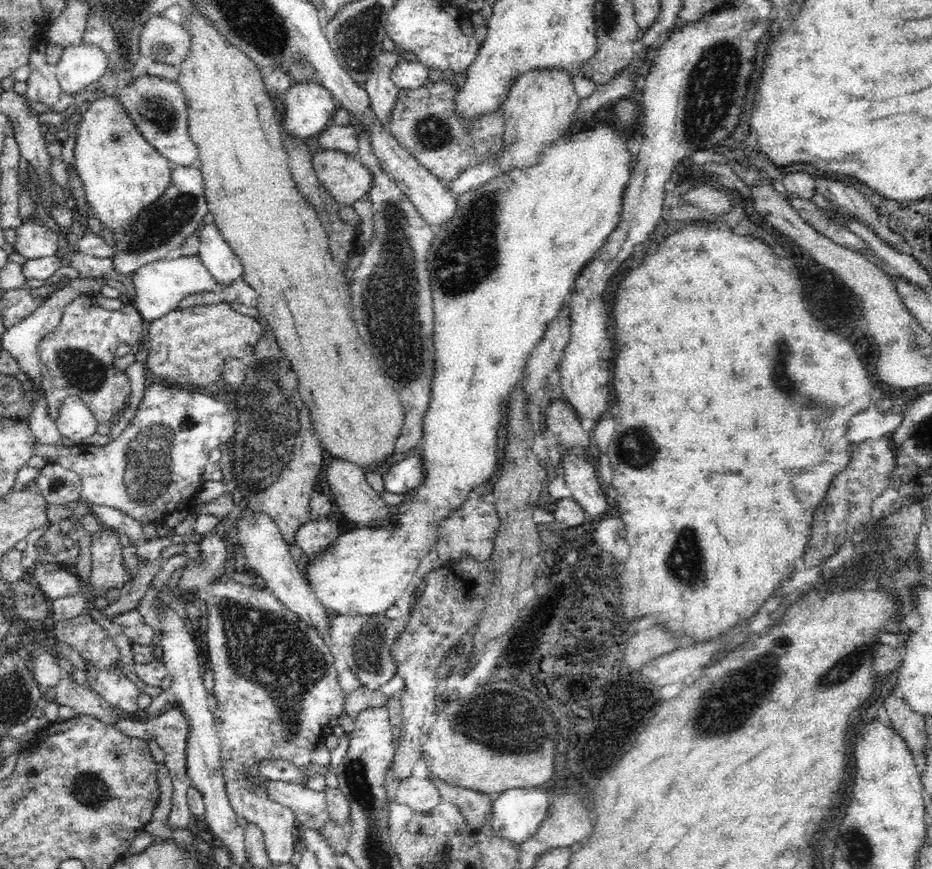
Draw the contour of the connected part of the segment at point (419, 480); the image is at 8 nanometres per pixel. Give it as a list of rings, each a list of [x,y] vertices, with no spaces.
[[[408,454],[383,475],[385,490],[395,494],[416,491],[426,482],[426,467],[422,454]]]

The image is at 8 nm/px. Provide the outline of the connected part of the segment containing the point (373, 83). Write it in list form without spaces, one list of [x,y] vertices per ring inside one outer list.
[[[402,48],[382,49],[375,70],[364,83],[364,87],[370,95],[370,101],[372,101],[372,109],[376,111],[376,115],[386,127],[389,124],[390,109],[394,106],[399,91],[398,87],[394,85],[391,75],[402,54],[404,54]]]

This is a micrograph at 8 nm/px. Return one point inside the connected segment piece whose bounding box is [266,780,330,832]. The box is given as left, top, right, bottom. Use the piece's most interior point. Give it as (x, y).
(311, 807)

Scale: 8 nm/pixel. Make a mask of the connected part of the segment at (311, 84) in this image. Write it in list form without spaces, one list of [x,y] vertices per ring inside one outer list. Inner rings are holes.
[[[317,77],[308,82],[293,82],[284,92],[284,103],[283,131],[304,140],[331,124],[336,108],[334,95]]]

